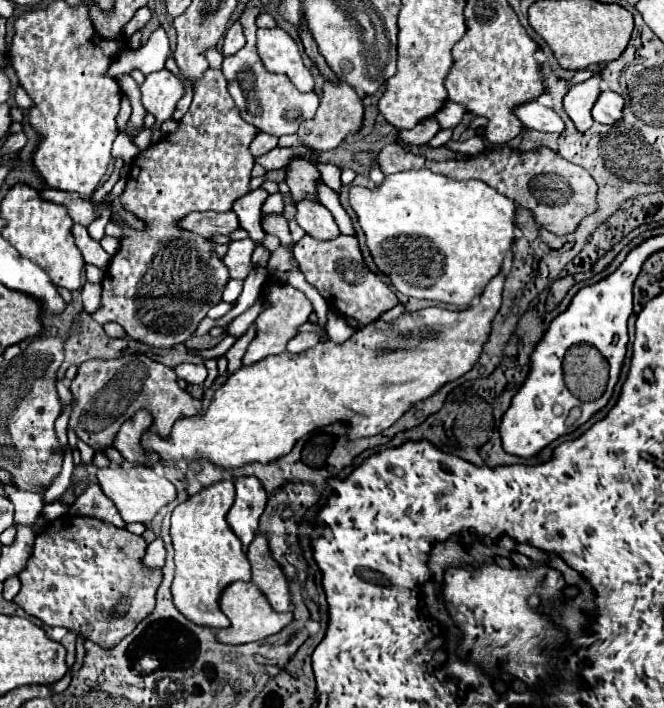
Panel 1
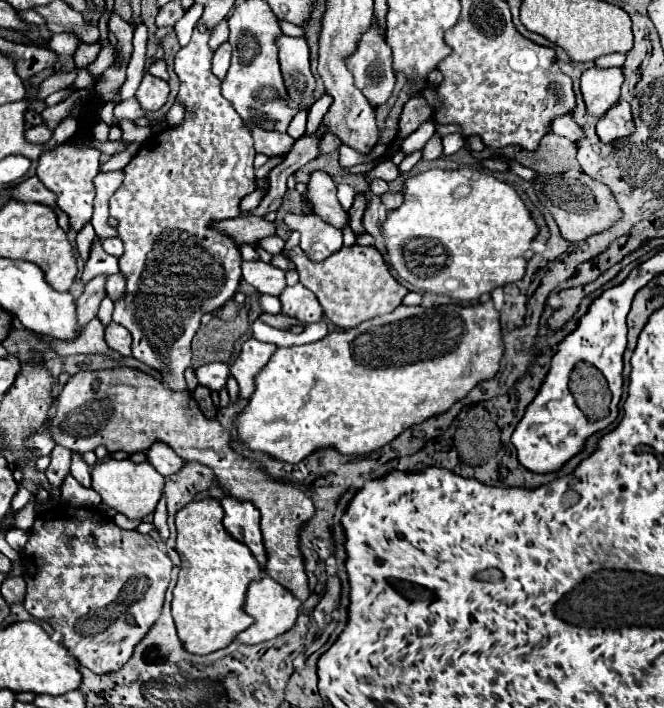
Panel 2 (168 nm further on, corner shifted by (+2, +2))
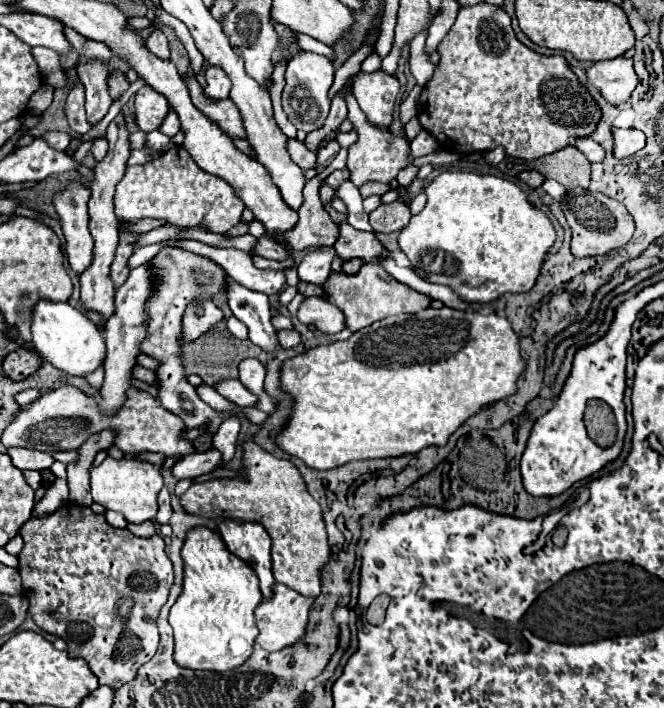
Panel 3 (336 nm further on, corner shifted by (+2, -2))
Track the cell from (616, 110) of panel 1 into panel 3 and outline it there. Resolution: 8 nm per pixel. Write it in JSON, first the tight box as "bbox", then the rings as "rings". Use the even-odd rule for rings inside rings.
{"bbox":[613,128,645,160],"rings":[[[615,128],[613,130],[613,138],[615,138],[615,148],[613,154],[615,158],[623,160],[635,152],[639,152],[645,146],[645,134],[641,130],[623,130],[623,128]]]}

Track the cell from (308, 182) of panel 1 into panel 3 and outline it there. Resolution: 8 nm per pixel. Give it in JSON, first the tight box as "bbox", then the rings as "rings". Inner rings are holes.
{"bbox":[335,222,385,262],"rings":[[[347,222],[339,224],[341,236],[335,242],[335,252],[341,260],[361,258],[365,262],[379,262],[385,254],[385,246],[371,232],[361,232],[349,226]]]}

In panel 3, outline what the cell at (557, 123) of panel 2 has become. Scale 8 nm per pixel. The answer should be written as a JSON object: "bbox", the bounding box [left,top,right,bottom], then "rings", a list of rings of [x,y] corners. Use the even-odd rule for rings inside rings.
{"bbox":[575,136,605,162],"rings":[[[589,136],[589,138],[581,138],[581,140],[577,140],[575,148],[579,148],[591,162],[603,162],[603,158],[605,158],[605,150],[603,150],[603,146],[599,146],[597,142],[593,142],[591,136]]]}

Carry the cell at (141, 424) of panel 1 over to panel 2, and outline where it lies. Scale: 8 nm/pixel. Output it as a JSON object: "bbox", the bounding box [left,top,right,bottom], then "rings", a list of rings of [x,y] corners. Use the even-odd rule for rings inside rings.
{"bbox":[145,442,185,476],"rings":[[[157,442],[153,444],[151,448],[145,450],[145,456],[147,456],[147,462],[163,476],[169,476],[169,474],[175,474],[183,464],[185,460],[179,458],[167,444],[163,442]]]}

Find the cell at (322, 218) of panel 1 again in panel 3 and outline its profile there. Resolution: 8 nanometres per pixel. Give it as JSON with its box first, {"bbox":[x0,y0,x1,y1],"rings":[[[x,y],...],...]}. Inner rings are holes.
{"bbox":[297,248,335,286],"rings":[[[319,248],[313,254],[307,254],[297,268],[297,274],[303,282],[323,286],[331,274],[331,260],[335,258],[335,248]]]}

